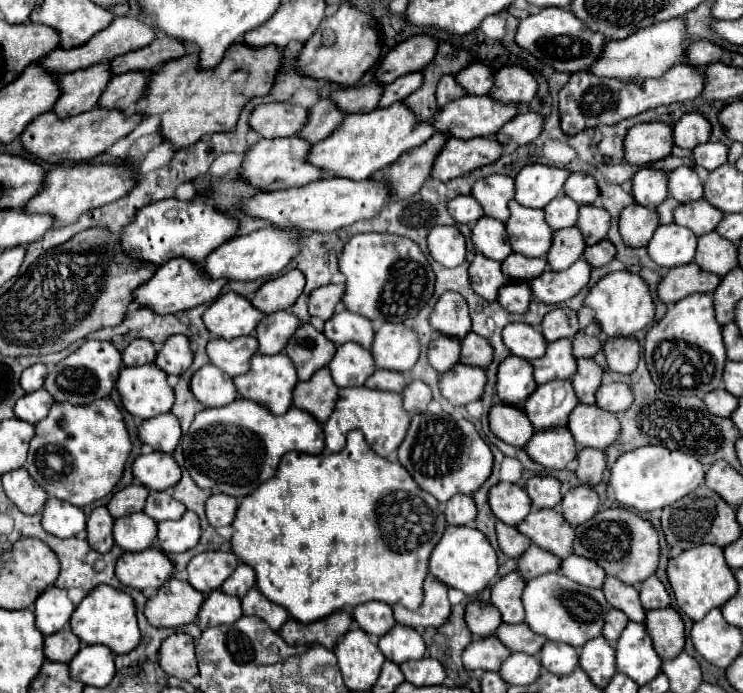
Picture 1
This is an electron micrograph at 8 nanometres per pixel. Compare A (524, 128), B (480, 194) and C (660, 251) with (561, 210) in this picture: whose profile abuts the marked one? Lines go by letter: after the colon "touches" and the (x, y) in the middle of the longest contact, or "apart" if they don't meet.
A: apart
B: apart
C: apart

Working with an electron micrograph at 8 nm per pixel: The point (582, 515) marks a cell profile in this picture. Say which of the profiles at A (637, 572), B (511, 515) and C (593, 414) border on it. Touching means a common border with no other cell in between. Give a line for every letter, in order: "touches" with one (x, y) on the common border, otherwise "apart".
A: touches (587, 520)
B: apart
C: apart

